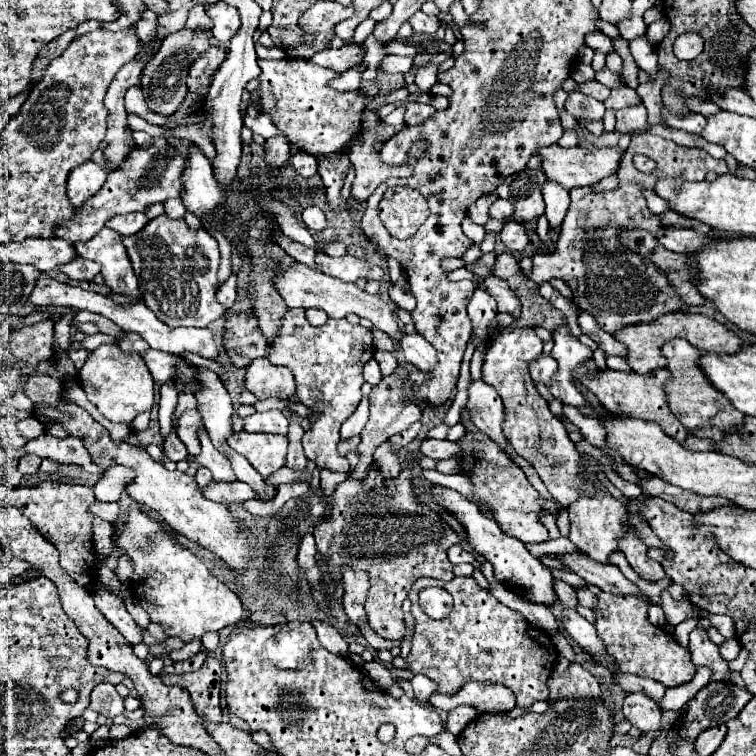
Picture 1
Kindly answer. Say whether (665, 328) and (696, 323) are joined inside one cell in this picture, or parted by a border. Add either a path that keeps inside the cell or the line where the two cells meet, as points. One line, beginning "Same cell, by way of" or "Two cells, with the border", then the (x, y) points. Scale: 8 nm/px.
Same cell, by way of (680, 322)

